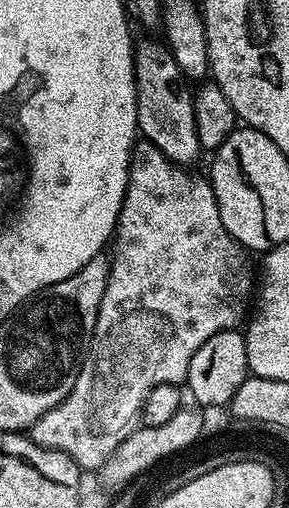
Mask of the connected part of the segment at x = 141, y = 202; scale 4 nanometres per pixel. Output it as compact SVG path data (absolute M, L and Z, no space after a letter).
M140 141L133 146L132 163L128 167L128 188L120 210L120 220L116 223L114 246L110 251L106 293L102 293L98 321L94 325L92 341L84 356L84 363L80 366L80 372L74 381L74 389L70 389L68 396L58 405L54 405L54 409L46 412L30 429L30 437L35 443L46 449L58 449L66 453L85 472L95 472L103 467L104 462L114 453L114 449L118 449L118 445L122 445L122 441L126 441L126 437L130 437L130 433L134 433L136 428L141 426L140 410L146 401L146 393L150 393L150 389L167 383L183 384L188 378L190 360L194 358L194 353L198 353L198 349L202 349L202 345L206 345L206 341L210 341L214 333L239 328L249 314L250 300L254 295L254 271L252 275L252 263L248 260L249 252L241 247L240 242L234 237L230 237L226 225L222 225L222 217L218 213L218 201L212 192L211 182L207 178L199 179L198 176L191 175L188 171L191 170L167 159L153 143Z

